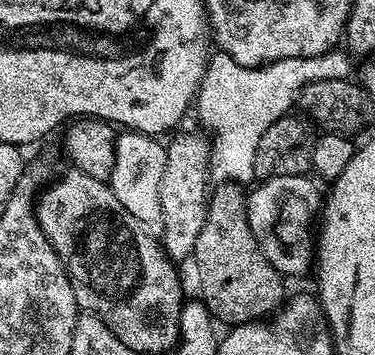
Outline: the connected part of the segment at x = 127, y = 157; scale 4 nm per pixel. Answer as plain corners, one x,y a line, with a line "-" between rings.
123,130
115,137
115,161
111,170
110,185
117,202
152,238
162,237
161,222
161,174
165,174
166,147
153,136
143,132

